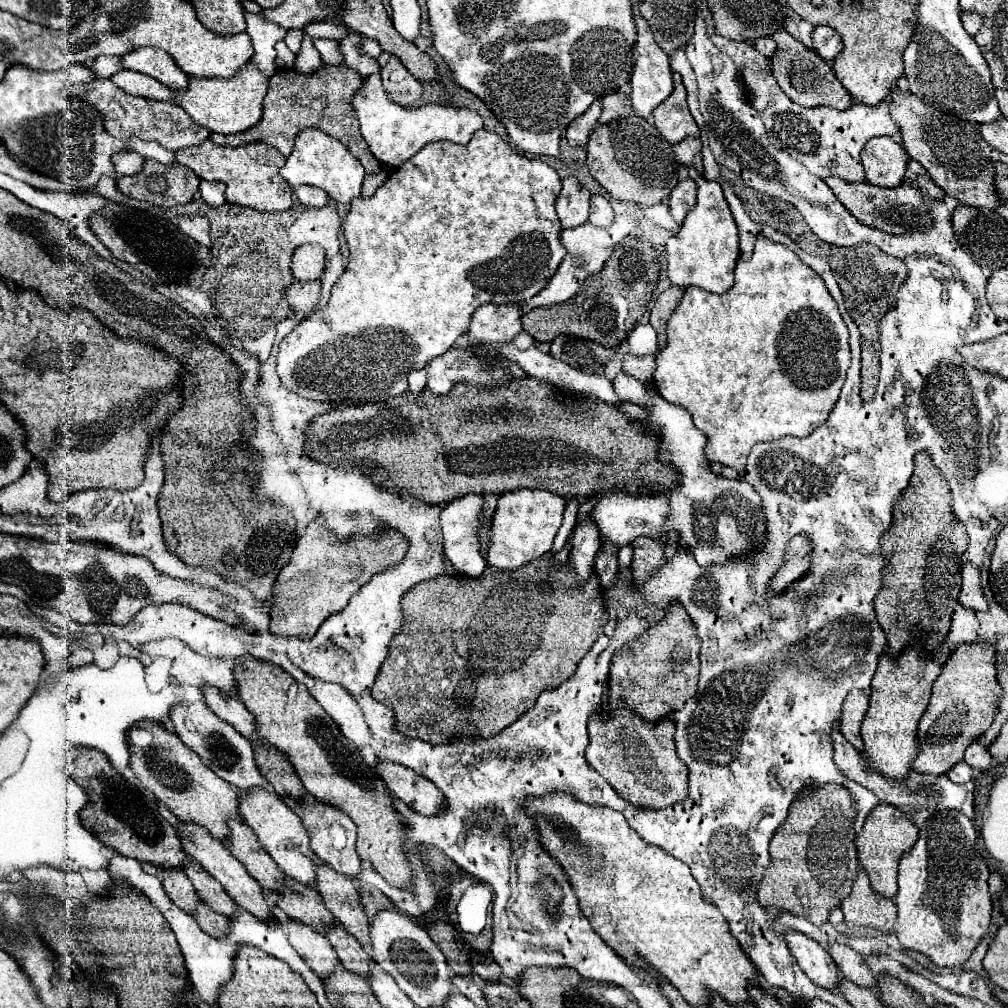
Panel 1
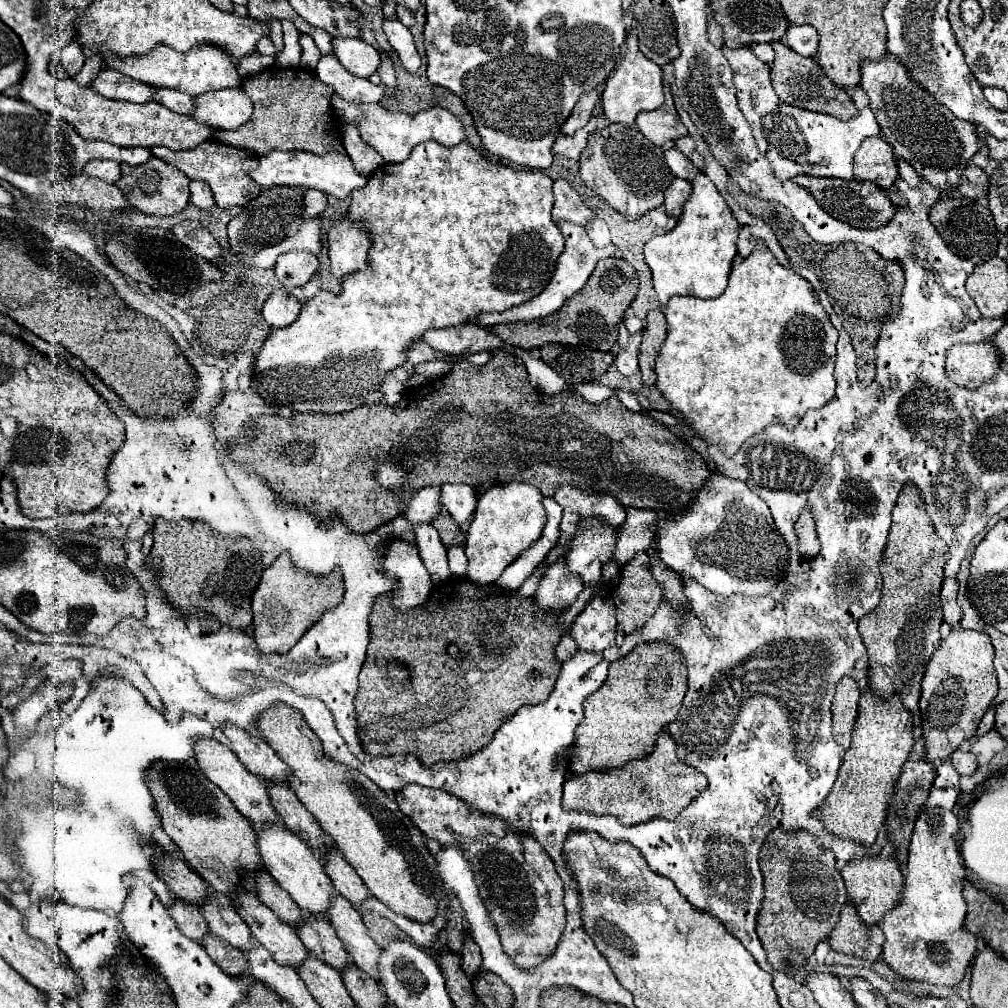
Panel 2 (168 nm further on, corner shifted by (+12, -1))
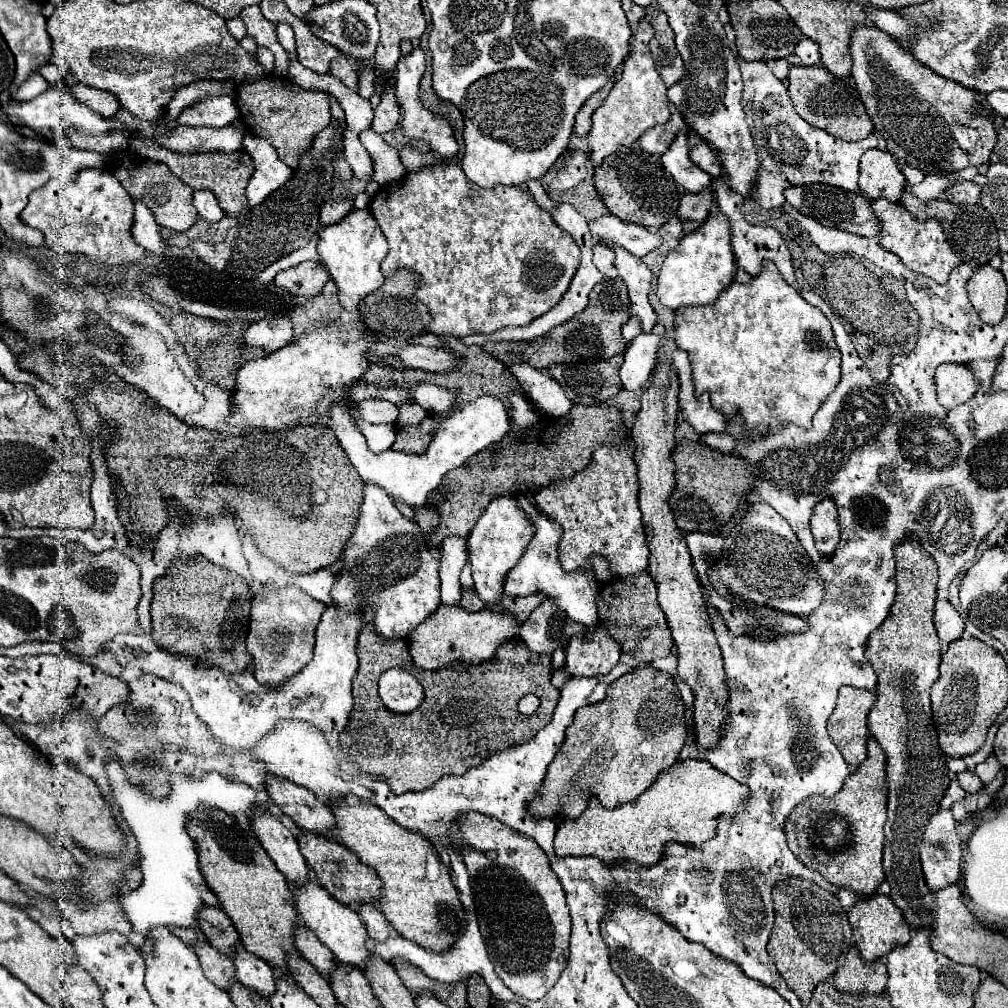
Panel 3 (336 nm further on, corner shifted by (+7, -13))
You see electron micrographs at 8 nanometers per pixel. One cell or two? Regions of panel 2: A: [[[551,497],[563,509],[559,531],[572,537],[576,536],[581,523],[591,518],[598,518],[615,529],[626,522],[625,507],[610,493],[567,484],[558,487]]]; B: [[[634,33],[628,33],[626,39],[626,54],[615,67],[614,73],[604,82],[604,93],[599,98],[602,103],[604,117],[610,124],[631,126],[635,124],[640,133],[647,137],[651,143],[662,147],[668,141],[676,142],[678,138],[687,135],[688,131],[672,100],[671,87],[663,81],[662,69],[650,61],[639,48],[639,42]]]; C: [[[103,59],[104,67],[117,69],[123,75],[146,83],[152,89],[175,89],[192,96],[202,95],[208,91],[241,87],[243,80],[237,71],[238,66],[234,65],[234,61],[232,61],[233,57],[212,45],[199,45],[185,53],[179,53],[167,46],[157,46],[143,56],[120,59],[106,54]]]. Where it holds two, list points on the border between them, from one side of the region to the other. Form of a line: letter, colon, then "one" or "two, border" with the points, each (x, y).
A: one
B: two, border (664, 82), (662, 84), (664, 101), (658, 108), (642, 110), (635, 117), (635, 123)
C: one

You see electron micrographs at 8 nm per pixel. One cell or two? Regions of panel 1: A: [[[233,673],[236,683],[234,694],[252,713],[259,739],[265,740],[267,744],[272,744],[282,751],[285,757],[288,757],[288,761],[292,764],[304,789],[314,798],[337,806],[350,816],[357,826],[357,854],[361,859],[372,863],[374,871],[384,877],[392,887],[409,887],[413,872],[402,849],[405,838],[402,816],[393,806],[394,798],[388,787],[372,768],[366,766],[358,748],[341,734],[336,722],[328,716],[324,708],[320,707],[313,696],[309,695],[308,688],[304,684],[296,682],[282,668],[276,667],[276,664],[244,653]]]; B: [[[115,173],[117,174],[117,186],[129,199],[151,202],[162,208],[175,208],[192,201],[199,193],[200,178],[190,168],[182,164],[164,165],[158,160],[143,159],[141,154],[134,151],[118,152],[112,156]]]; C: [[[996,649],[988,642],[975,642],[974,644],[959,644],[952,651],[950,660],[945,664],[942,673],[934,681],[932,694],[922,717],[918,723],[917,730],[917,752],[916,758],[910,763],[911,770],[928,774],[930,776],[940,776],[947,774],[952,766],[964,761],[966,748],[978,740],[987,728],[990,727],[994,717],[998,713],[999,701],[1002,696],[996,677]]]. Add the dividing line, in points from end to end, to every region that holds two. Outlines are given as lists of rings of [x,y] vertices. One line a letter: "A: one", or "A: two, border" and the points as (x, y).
A: one
B: two, border (144, 160), (142, 168), (135, 174), (118, 176)
C: one

